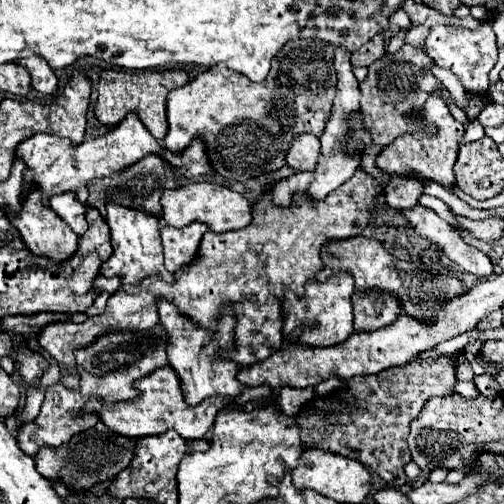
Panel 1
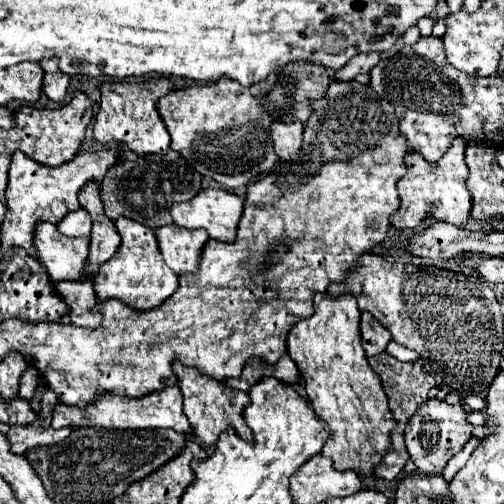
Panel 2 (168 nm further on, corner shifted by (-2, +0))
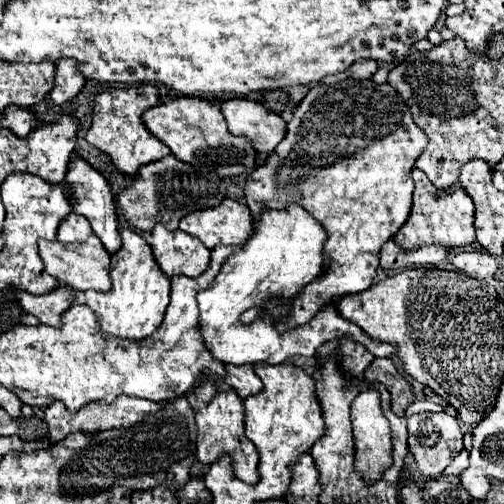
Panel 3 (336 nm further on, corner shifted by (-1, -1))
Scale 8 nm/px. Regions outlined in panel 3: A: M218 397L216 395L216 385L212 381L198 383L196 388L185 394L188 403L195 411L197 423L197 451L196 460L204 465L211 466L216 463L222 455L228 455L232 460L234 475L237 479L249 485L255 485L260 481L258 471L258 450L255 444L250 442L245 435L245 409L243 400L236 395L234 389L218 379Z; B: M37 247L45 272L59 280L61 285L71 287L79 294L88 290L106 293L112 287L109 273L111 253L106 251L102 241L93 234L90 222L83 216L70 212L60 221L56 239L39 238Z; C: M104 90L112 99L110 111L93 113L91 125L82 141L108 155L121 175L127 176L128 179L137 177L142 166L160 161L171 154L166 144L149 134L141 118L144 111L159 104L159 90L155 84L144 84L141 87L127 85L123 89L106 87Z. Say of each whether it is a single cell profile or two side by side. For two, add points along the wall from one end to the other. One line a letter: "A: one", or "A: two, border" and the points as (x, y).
A: one
B: two, border (92, 233), (82, 241), (62, 242), (56, 240)
C: one

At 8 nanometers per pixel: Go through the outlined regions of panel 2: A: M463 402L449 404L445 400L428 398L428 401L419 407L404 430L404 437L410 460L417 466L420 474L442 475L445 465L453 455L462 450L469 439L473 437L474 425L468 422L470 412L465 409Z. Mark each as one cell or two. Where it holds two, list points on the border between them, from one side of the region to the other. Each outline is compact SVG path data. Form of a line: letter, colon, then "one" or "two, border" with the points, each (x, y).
A: one

